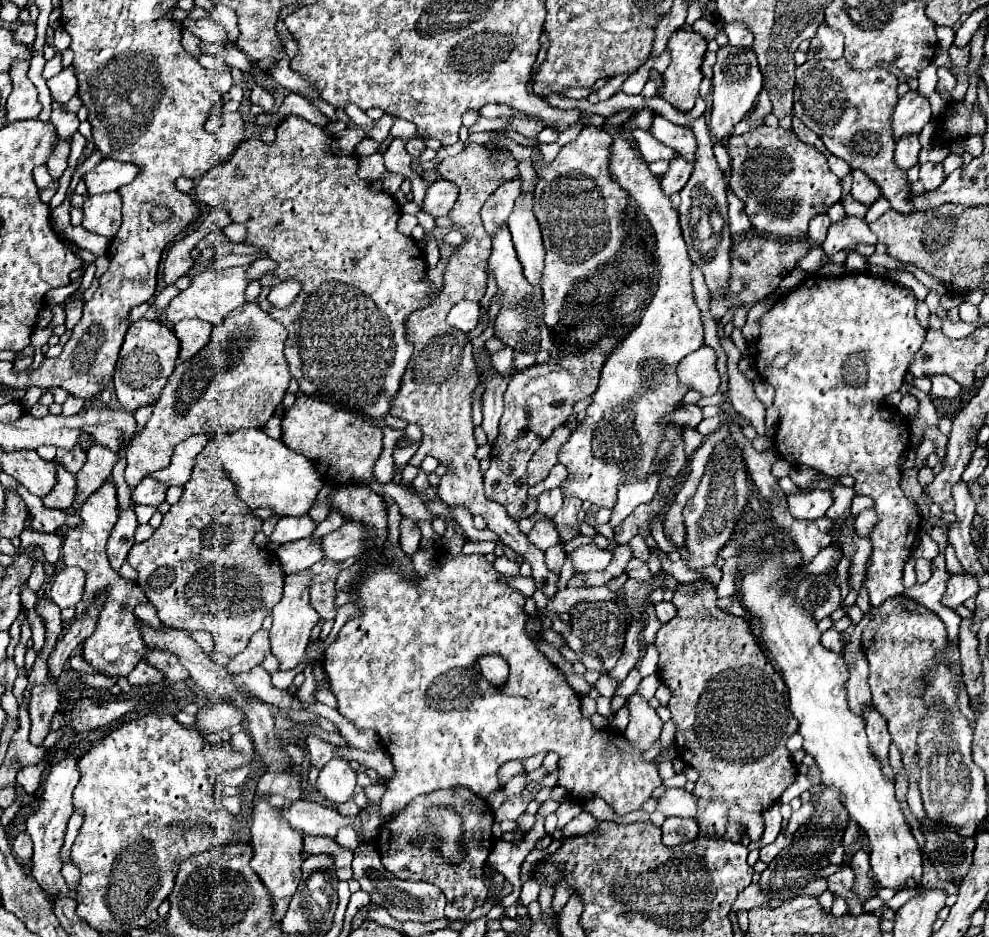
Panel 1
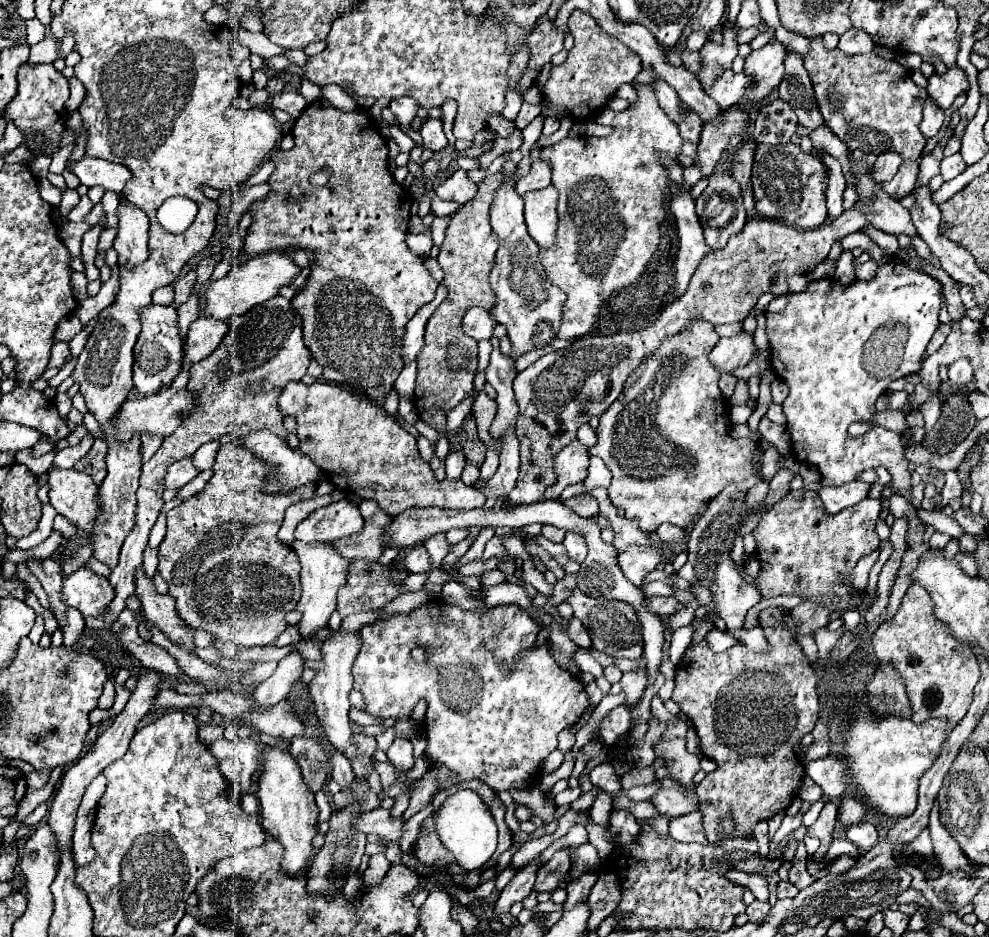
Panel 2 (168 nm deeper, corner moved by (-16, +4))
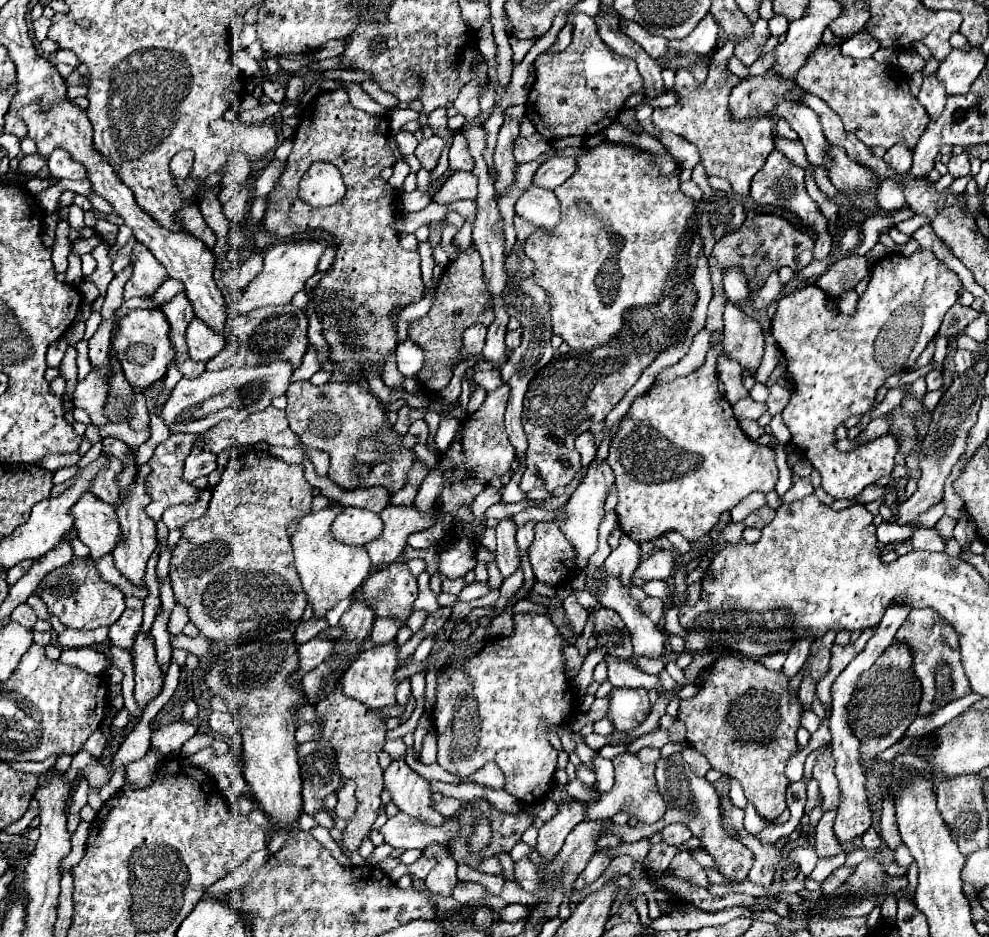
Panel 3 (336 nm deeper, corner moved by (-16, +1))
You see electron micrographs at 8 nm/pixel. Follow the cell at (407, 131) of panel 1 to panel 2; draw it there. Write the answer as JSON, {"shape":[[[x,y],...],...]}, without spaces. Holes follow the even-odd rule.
{"shape":[[[426,118],[422,122],[422,128],[420,128],[420,136],[422,136],[422,142],[426,148],[430,148],[432,152],[440,152],[442,148],[446,148],[448,140],[442,132],[442,120],[434,120],[434,118]]]}

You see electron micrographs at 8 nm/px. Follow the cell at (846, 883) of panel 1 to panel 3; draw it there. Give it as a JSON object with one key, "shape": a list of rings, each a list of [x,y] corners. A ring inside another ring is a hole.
{"shape":[[[824,811],[816,827],[815,845],[818,857],[834,857],[843,852],[842,847],[836,843],[833,829],[834,819],[836,819],[836,811]]]}

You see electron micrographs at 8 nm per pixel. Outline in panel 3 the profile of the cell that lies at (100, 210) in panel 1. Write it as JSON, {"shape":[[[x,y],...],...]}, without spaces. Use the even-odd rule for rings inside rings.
{"shape":[[[142,243],[134,247],[132,263],[136,263],[136,267],[132,279],[124,287],[124,299],[132,299],[132,297],[152,299],[158,287],[168,279],[168,273],[154,259],[152,251],[148,251]]]}

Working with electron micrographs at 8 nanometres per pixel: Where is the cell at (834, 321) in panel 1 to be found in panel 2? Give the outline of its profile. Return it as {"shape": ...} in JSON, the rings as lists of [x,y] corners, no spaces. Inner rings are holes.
{"shape":[[[890,260],[882,264],[876,276],[868,282],[856,280],[844,286],[834,278],[814,280],[804,292],[788,294],[790,302],[786,310],[778,314],[766,312],[766,332],[772,352],[770,366],[790,388],[782,408],[788,420],[786,430],[792,438],[792,450],[800,462],[812,464],[820,470],[824,486],[840,486],[852,482],[862,470],[884,466],[892,476],[892,490],[912,502],[912,480],[908,472],[910,462],[906,460],[902,434],[876,424],[872,416],[876,414],[876,398],[880,398],[894,380],[920,370],[926,346],[938,328],[938,312],[942,306],[940,288],[940,282],[932,276],[910,270],[898,260]],[[854,422],[870,424],[872,430],[852,438],[846,428]]]}

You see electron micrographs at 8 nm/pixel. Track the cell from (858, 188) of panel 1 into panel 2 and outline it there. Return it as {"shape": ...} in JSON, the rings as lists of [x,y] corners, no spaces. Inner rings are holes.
{"shape":[[[884,152],[878,156],[878,160],[874,162],[872,166],[872,172],[870,172],[870,178],[876,182],[876,184],[882,184],[882,182],[888,182],[894,178],[894,174],[898,172],[902,160],[900,156],[896,156],[896,152]]]}

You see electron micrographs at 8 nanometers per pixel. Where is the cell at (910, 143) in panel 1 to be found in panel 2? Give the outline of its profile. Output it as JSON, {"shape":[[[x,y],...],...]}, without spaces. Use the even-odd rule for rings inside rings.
{"shape":[[[924,104],[924,118],[922,118],[922,124],[920,124],[920,132],[922,136],[928,140],[928,138],[934,138],[940,128],[944,124],[944,112],[940,112],[940,108],[936,108],[936,104]]]}

